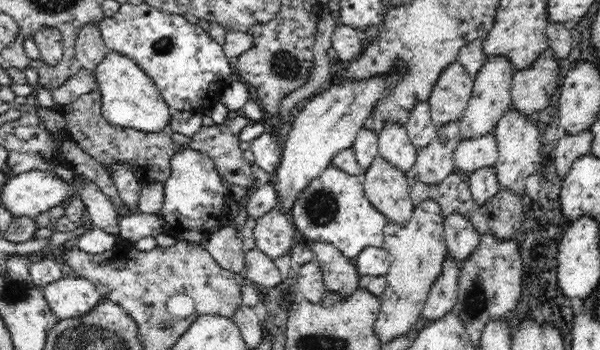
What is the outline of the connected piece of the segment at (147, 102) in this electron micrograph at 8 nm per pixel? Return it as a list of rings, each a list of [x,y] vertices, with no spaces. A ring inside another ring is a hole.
[[[109,50],[94,72],[97,89],[101,93],[101,112],[110,125],[146,133],[169,129],[173,110],[164,101],[152,79],[132,58]]]

